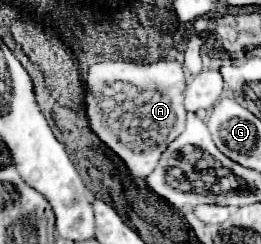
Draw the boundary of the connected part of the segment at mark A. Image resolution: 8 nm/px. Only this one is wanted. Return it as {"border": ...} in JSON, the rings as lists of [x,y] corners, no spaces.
{"border":[[[162,58],[152,64],[138,64],[138,62],[100,62],[94,64],[86,76],[86,118],[92,132],[126,164],[128,172],[134,178],[146,178],[152,168],[156,168],[164,148],[184,130],[186,124],[186,110],[184,110],[184,90],[186,90],[186,76],[184,68],[178,60]]]}

